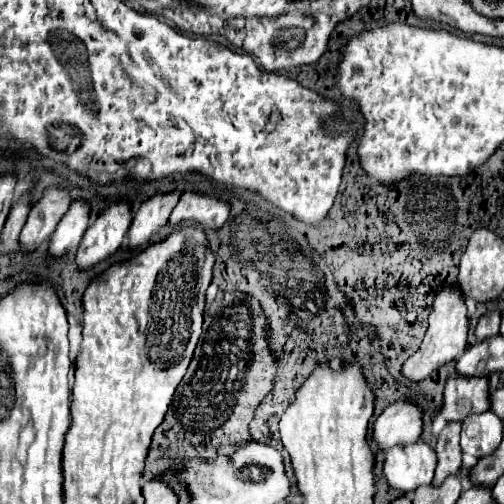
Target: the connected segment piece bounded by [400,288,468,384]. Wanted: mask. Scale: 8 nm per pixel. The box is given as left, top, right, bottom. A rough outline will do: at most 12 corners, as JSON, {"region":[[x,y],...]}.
{"region":[[438,292],[422,346],[402,364],[418,384],[466,350],[466,304]]}

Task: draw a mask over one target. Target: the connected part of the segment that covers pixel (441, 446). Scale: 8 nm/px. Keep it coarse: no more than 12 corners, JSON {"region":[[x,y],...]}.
{"region":[[448,422],[436,442],[440,486],[462,466],[460,422]]}

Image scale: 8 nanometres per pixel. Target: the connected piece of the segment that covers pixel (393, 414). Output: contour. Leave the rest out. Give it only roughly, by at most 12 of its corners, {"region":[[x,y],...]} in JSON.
{"region":[[392,402],[374,422],[380,450],[408,446],[422,434],[420,408]]}

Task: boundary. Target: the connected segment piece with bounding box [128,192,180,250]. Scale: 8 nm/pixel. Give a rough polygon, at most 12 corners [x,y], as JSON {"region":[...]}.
{"region":[[180,192],[140,206],[128,230],[128,250],[140,250],[168,224]]}

